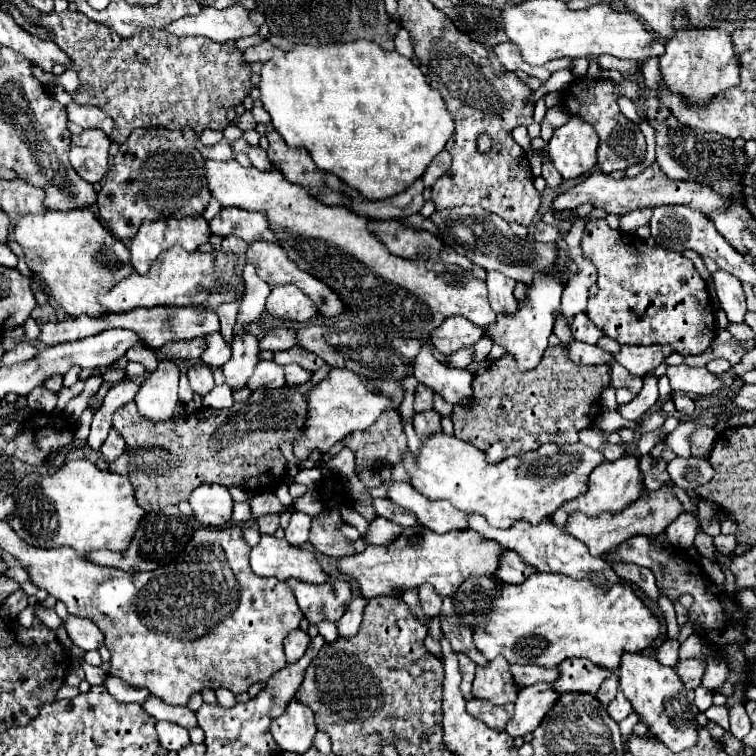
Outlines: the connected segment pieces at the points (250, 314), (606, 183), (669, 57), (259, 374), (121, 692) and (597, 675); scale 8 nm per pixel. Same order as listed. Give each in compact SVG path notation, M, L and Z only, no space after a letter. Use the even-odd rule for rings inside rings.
M246 263L246 267L244 267L244 283L246 283L246 291L244 291L244 301L240 305L240 311L238 311L238 321L236 321L234 333L244 329L246 323L260 319L260 315L264 313L266 297L270 293L270 287L258 277L252 263Z
M656 163L648 165L640 175L624 177L624 179L614 179L610 175L604 175L602 171L594 171L584 181L570 187L566 193L558 195L552 207L556 211L576 209L582 203L592 203L594 207L604 209L606 213L614 213L614 215L624 215L632 209L642 209L642 207L654 209L658 205L690 205L694 209L700 209L704 215L710 215L714 209L724 209L724 199L718 197L710 187L704 187L698 183L686 183L686 181L670 181Z
M684 11L674 17L674 37L666 43L664 55L660 55L660 71L668 89L684 93L690 103L706 103L720 91L738 85L740 77L740 65L730 33L722 33L722 29L712 27L692 27Z
M258 361L254 375L248 379L248 387L252 391L260 387L282 387L284 383L284 371L274 361Z
M108 675L102 685L104 685L104 687L108 689L108 693L110 693L116 701L120 701L120 703L142 703L142 701L150 695L146 689L132 687L132 685L128 685L126 681L122 681L120 677L112 677L112 675Z
M572 659L564 661L560 667L560 677L554 681L554 689L564 691L582 691L582 693L596 693L602 681L610 675L608 669L602 669L590 661Z

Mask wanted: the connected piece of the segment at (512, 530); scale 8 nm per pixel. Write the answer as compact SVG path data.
M466 513L466 517L468 517L468 529L480 533L482 537L498 541L506 549L516 551L520 555L520 559L526 565L534 567L538 573L562 573L572 579L584 579L592 571L596 571L596 573L604 573L610 583L620 581L620 577L612 571L612 567L608 565L608 561L604 557L592 557L588 553L586 545L582 545L576 537L556 529L556 525L552 525L550 519L544 519L538 525L530 525L528 521L516 521L516 525L512 525L508 529L496 529L496 527L490 527L488 521L484 517L480 517L478 513Z

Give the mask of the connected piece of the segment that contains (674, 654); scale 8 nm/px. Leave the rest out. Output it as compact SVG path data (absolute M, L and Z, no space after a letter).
M668 639L668 641L664 641L664 643L660 645L656 659L658 659L662 665L670 665L670 667L672 667L672 665L678 663L678 649L680 649L678 641Z

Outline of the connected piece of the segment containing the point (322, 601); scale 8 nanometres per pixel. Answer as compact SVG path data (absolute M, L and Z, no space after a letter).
M334 577L320 585L302 583L296 579L288 579L286 583L294 591L294 597L310 623L320 623L324 619L338 621L352 599L350 583Z

